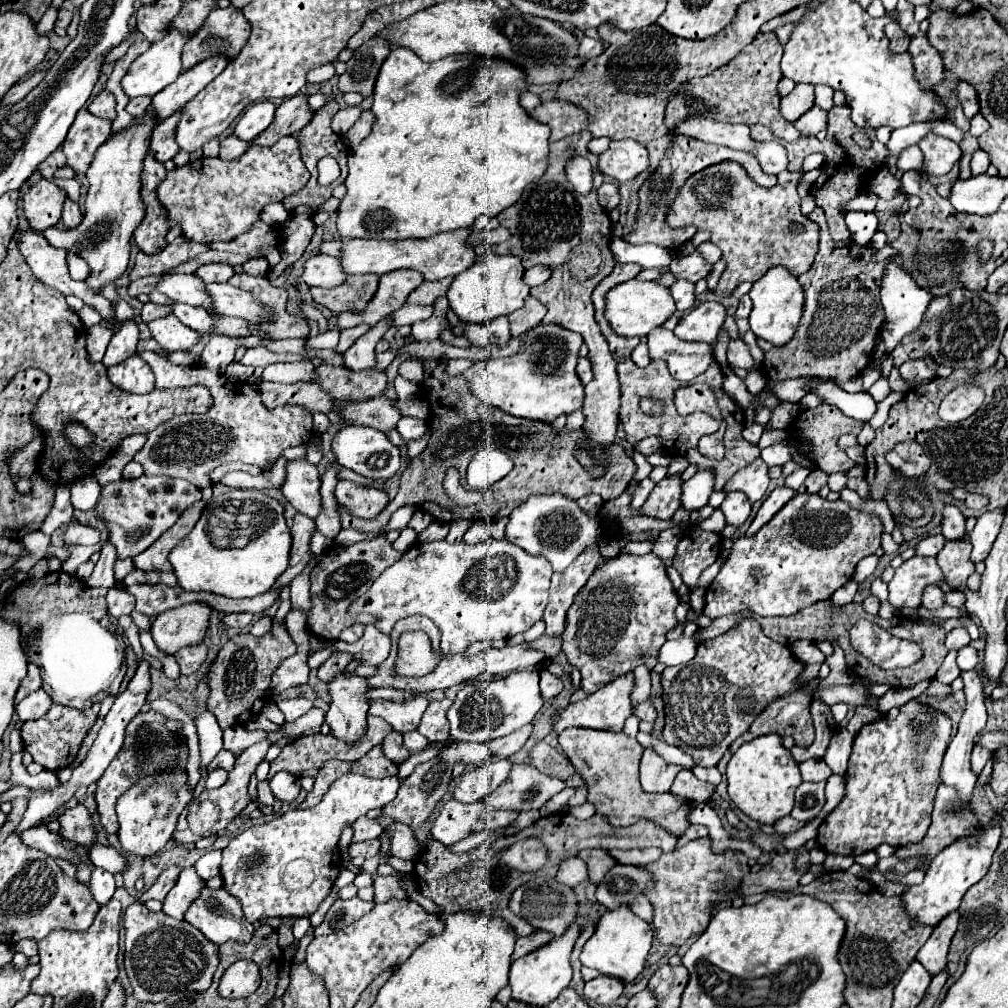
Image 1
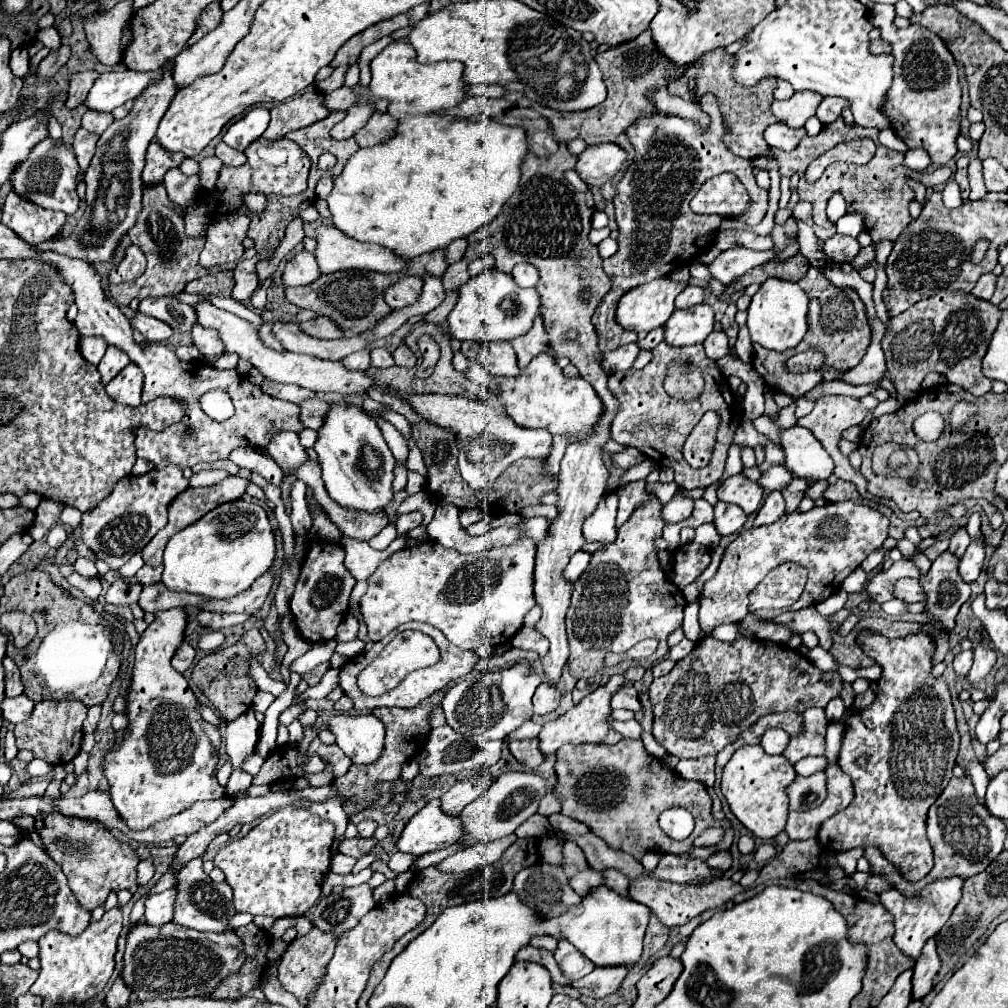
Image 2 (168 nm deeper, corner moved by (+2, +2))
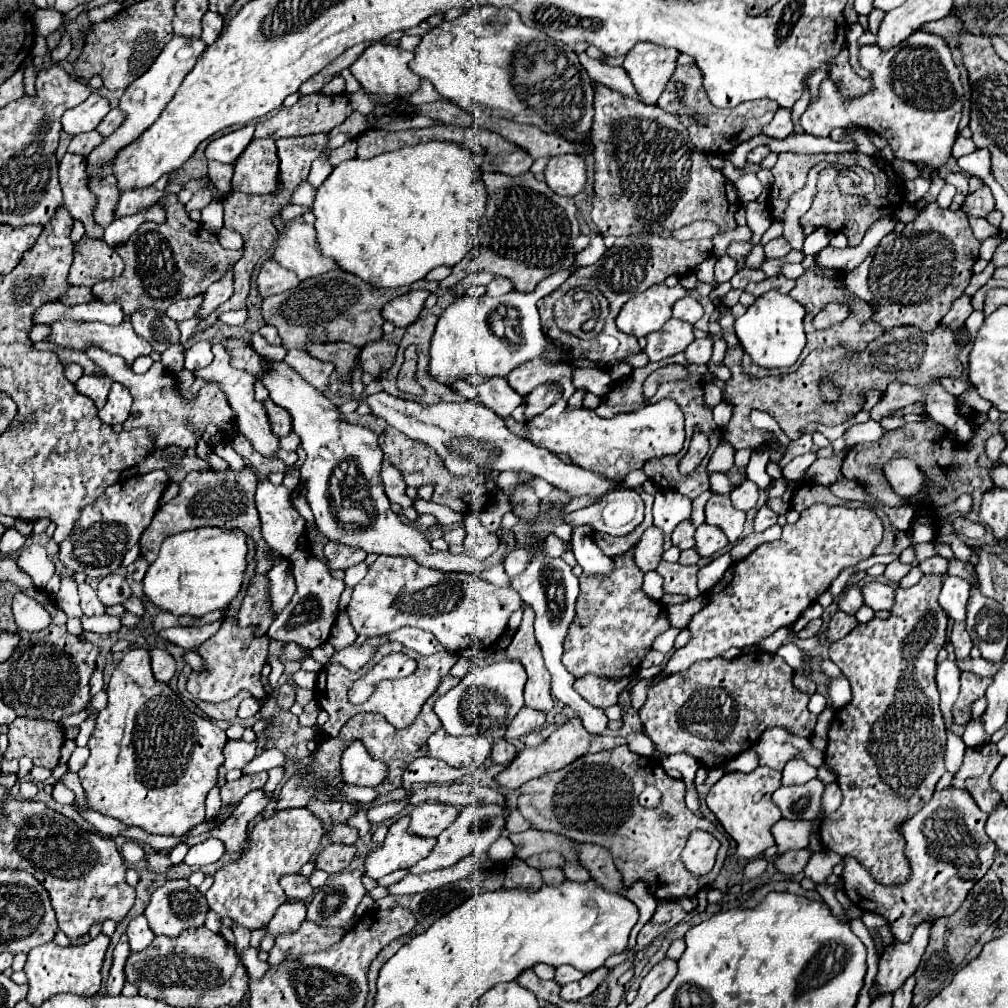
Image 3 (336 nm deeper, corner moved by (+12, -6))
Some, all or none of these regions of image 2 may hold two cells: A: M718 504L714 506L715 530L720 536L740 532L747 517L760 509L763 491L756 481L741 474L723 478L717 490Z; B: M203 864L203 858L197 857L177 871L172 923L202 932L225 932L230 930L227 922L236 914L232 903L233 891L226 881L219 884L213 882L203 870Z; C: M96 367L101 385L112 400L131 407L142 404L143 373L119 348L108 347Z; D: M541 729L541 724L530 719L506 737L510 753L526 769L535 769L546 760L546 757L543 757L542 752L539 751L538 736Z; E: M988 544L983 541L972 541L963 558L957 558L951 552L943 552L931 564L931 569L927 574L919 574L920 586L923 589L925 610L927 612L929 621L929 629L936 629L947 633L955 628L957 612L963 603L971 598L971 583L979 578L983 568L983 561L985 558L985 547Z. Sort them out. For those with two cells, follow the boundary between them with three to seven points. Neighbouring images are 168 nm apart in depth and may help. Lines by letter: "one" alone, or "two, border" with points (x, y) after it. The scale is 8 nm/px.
A: two, border (719, 501), (734, 503), (746, 517)
B: one
C: two, border (130, 363), (117, 375), (104, 386)
D: two, border (537, 738), (512, 739), (508, 743)
E: two, border (960, 559), (957, 566), (959, 577), (970, 585)

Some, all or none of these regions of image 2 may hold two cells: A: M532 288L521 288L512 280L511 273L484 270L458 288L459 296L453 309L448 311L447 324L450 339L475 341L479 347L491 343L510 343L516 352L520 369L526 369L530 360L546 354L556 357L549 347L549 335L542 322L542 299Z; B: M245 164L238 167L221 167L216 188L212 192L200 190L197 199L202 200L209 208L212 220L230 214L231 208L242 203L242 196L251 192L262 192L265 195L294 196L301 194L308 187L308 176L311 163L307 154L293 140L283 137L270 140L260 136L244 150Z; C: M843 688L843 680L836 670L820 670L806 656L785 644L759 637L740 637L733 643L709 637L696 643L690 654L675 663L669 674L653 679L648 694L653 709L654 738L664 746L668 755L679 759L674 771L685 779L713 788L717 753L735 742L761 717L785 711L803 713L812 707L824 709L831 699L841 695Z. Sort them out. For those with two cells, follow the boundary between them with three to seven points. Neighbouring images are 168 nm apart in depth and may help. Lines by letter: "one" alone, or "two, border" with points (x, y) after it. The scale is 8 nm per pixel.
A: two, border (540, 316), (533, 322), (526, 334), (518, 336), (509, 342)
B: one
C: two, border (715, 755), (709, 754), (679, 759)

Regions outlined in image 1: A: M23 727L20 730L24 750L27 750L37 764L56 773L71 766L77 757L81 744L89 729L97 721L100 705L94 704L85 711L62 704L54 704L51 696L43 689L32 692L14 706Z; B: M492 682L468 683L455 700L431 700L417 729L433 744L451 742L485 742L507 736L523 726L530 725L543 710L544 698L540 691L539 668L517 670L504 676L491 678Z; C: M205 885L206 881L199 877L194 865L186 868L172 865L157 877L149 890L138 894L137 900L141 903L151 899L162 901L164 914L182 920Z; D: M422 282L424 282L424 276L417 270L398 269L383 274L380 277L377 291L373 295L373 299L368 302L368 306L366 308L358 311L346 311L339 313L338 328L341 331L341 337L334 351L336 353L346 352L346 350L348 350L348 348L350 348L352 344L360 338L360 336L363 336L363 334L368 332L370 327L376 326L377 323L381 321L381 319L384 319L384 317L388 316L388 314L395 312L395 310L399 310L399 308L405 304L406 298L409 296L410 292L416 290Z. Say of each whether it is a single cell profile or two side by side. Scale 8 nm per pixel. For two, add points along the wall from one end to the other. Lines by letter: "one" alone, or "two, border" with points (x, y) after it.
A: two, border (53, 703), (43, 717), (27, 720), (23, 723)
B: two, border (454, 700), (445, 715), (449, 725), (449, 739), (451, 741)
C: two, border (182, 868), (164, 897), (164, 901)
D: two, border (369, 327), (365, 323), (358, 323), (340, 329)

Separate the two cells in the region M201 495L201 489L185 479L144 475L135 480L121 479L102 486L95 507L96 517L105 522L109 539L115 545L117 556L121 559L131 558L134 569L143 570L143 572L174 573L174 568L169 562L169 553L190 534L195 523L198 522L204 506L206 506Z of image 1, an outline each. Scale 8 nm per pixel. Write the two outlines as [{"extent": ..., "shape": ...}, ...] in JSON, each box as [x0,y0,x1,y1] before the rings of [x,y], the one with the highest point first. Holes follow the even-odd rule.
[{"extent":[96,476,201,558],"shape":[[[140,476],[135,480],[118,480],[102,486],[96,517],[106,525],[119,558],[131,558],[144,552],[163,532],[172,528],[181,514],[201,501],[201,489],[180,478]]]},{"extent":[133,499,206,573],"shape":[[[201,499],[200,502],[196,502],[196,505],[185,510],[172,528],[163,532],[161,537],[147,547],[144,552],[133,557],[134,569],[143,570],[143,572],[174,573],[174,568],[169,562],[169,553],[193,530],[204,506],[206,503]]]}]

